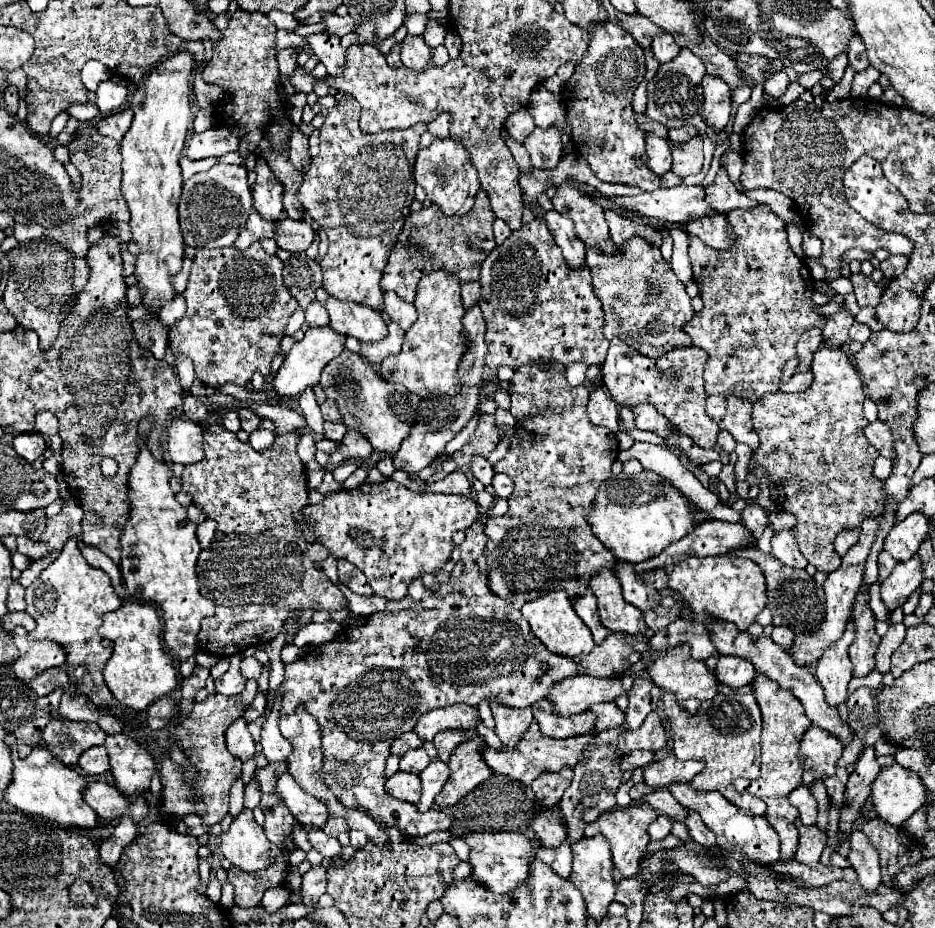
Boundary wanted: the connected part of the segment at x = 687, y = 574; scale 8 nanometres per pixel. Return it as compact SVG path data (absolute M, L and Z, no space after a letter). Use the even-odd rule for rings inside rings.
M708 556L708 558L686 558L676 566L664 566L670 582L668 588L682 594L684 604L702 616L712 616L720 620L728 620L738 626L738 630L746 630L756 616L766 606L766 584L760 568L746 558L738 556Z

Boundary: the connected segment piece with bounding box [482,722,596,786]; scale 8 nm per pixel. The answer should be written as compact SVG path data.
M532 722L530 728L524 732L524 738L518 742L518 746L514 750L508 750L508 748L502 748L502 752L498 750L492 750L492 748L484 748L484 760L486 764L498 772L498 774L504 774L508 778L514 778L518 782L522 782L524 786L530 786L532 780L542 774L542 772L560 772L562 768L574 768L576 762L580 760L584 748L594 742L594 734L580 734L580 736L572 736L572 738L564 738L564 740L554 740L554 738L544 738L540 728L538 728L538 722Z

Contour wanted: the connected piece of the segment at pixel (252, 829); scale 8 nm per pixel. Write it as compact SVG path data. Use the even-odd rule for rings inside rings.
M242 810L230 824L228 832L220 834L222 854L240 870L256 872L274 866L284 850L268 842L262 826L256 824L252 810Z

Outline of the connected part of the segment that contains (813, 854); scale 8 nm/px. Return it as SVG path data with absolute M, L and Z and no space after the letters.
M800 820L796 822L796 828L800 832L800 844L794 852L794 858L806 866L816 866L826 846L826 834L820 832L816 826L804 826Z

